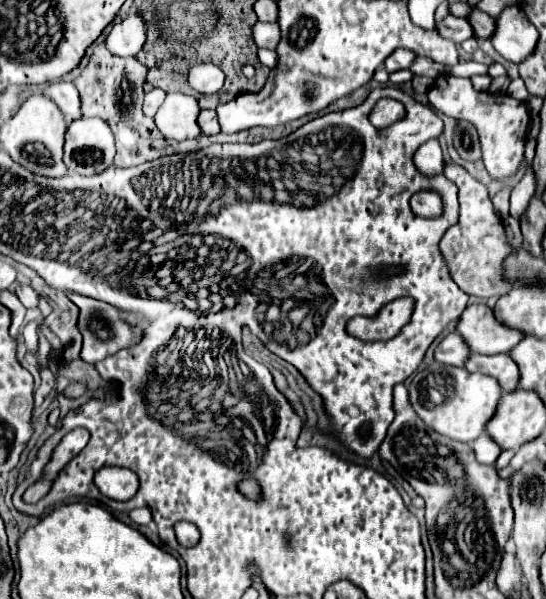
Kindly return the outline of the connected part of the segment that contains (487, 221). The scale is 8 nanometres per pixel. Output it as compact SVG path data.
M445 163L443 173L449 181L453 181L459 187L459 223L453 225L441 239L439 251L449 267L449 273L453 281L463 289L467 295L475 297L499 297L511 291L511 285L503 281L503 257L511 253L511 249L505 247L505 233L503 233L503 221L495 213L493 203L489 199L487 187L481 185L477 179L473 179L461 165Z

